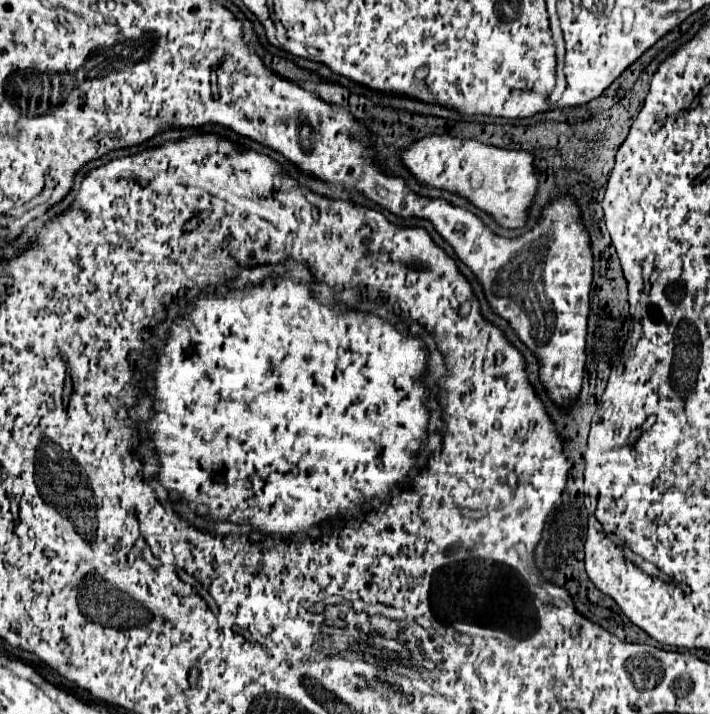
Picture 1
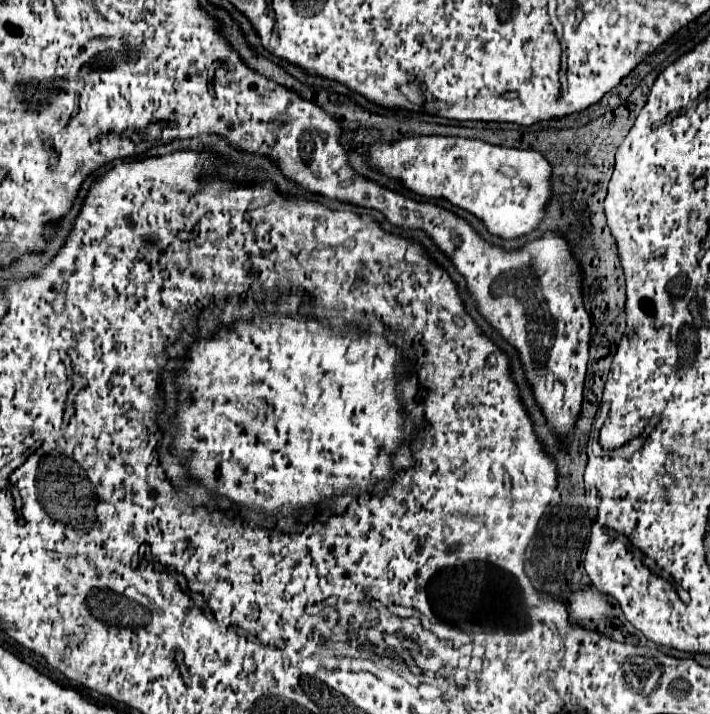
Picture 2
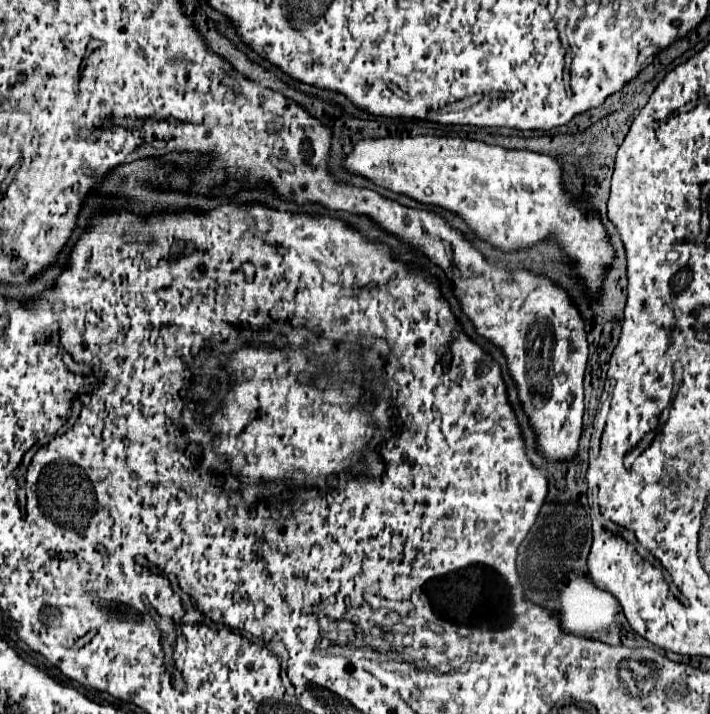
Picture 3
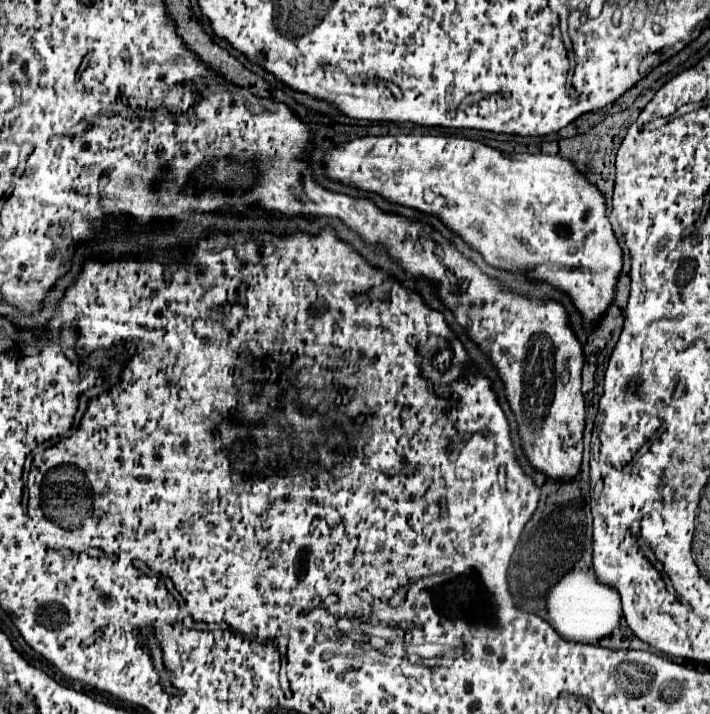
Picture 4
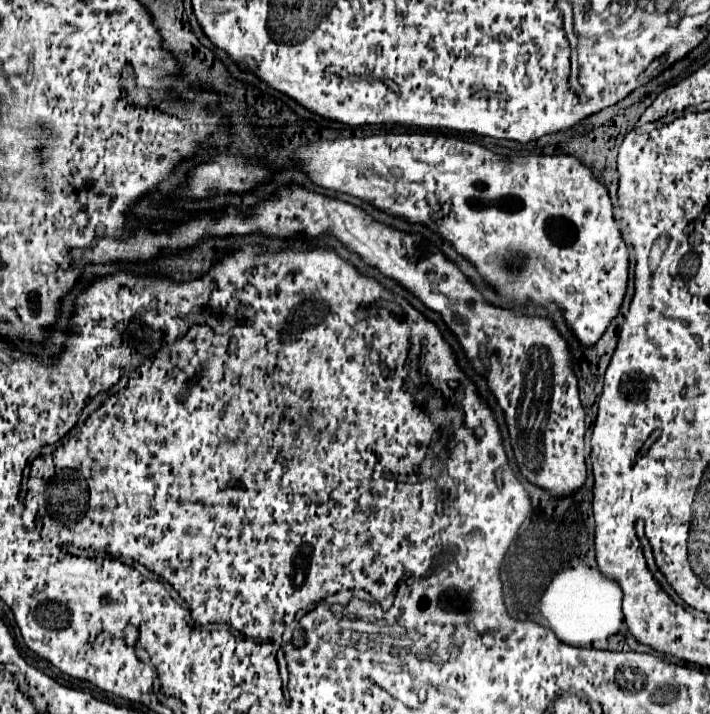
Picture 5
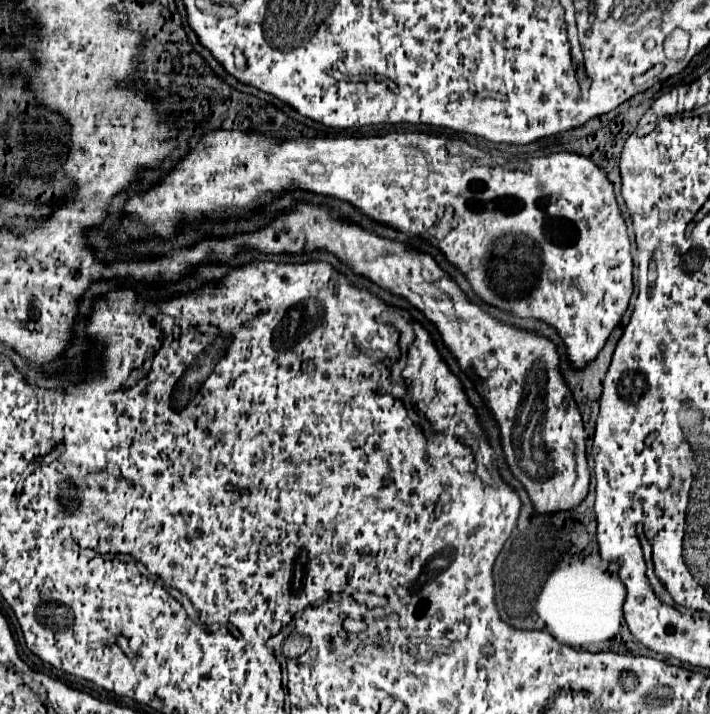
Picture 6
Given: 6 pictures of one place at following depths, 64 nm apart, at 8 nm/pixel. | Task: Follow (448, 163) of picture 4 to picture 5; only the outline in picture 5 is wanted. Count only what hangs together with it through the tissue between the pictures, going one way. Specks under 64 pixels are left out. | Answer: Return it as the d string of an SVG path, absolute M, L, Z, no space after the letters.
M415 132L415 133L385 133L379 135L371 135L362 137L350 137L345 139L336 139L328 141L320 139L320 142L308 144L308 146L300 146L294 152L294 158L302 162L302 170L306 170L312 178L314 184L322 186L322 188L330 188L330 190L338 190L338 192L346 192L350 196L356 198L364 198L370 204L382 208L384 212L390 214L398 214L404 216L410 222L420 222L426 226L436 228L436 232L450 240L450 244L456 248L458 254L466 256L470 262L474 262L480 268L480 274L494 284L502 296L506 296L508 304L526 304L528 300L536 302L536 304L548 304L548 302L556 302L562 310L564 310L564 318L568 322L568 326L574 330L574 334L580 338L580 342L584 346L592 346L596 344L596 340L604 334L606 326L610 324L610 320L618 314L618 308L622 304L624 292L626 292L626 282L628 282L628 250L626 244L620 236L620 230L614 222L612 216L612 202L608 198L606 186L600 184L592 172L580 164L578 158L574 156L566 156L566 153L557 153L554 155L517 155L513 157L505 157L500 154L494 154L480 146L463 140L460 137L438 135L432 132Z

